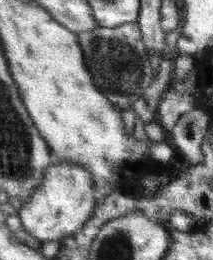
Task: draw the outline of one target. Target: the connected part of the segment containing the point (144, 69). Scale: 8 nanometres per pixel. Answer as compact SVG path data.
M138 21L115 28L95 27L92 31L77 31L77 42L83 51L86 69L93 84L105 95L113 107L127 111L132 108L152 82L152 66Z

